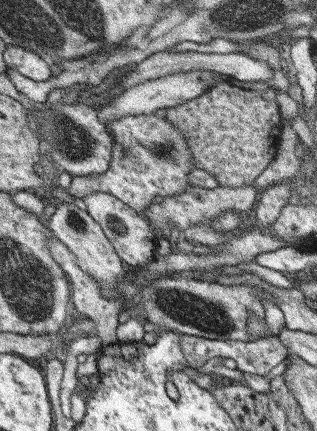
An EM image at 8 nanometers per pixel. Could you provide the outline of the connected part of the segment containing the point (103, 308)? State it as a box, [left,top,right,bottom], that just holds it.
[47,230,124,347]

